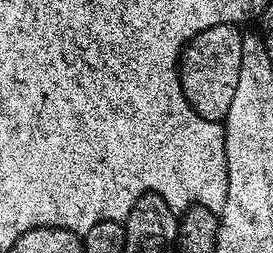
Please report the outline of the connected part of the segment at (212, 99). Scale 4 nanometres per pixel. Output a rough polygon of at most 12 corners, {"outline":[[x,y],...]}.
{"outline":[[217,24],[186,43],[192,110],[218,114],[240,78],[243,33]]}

